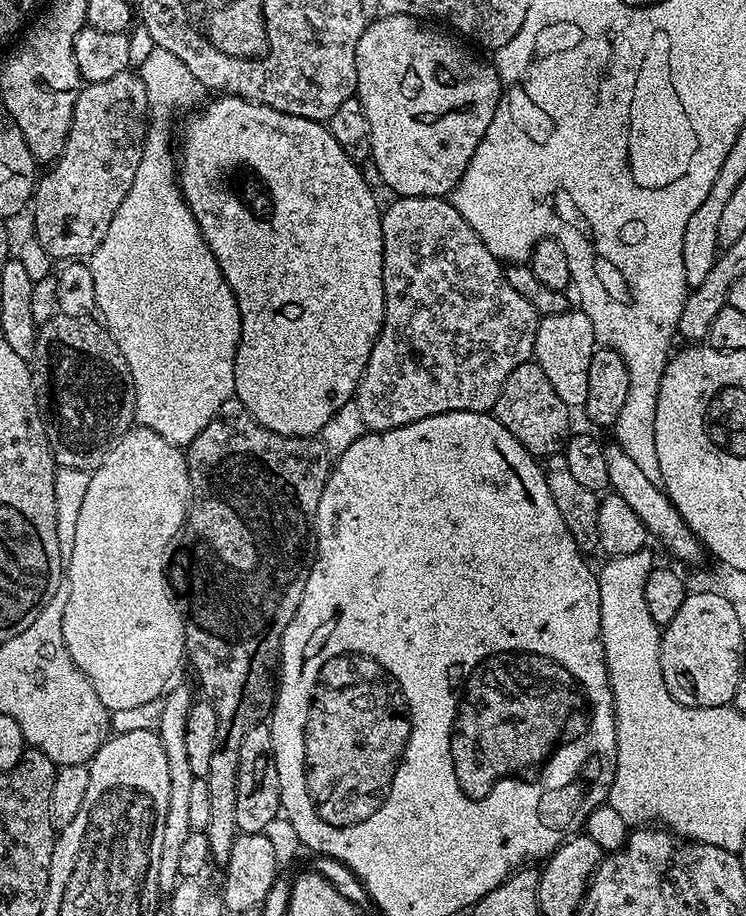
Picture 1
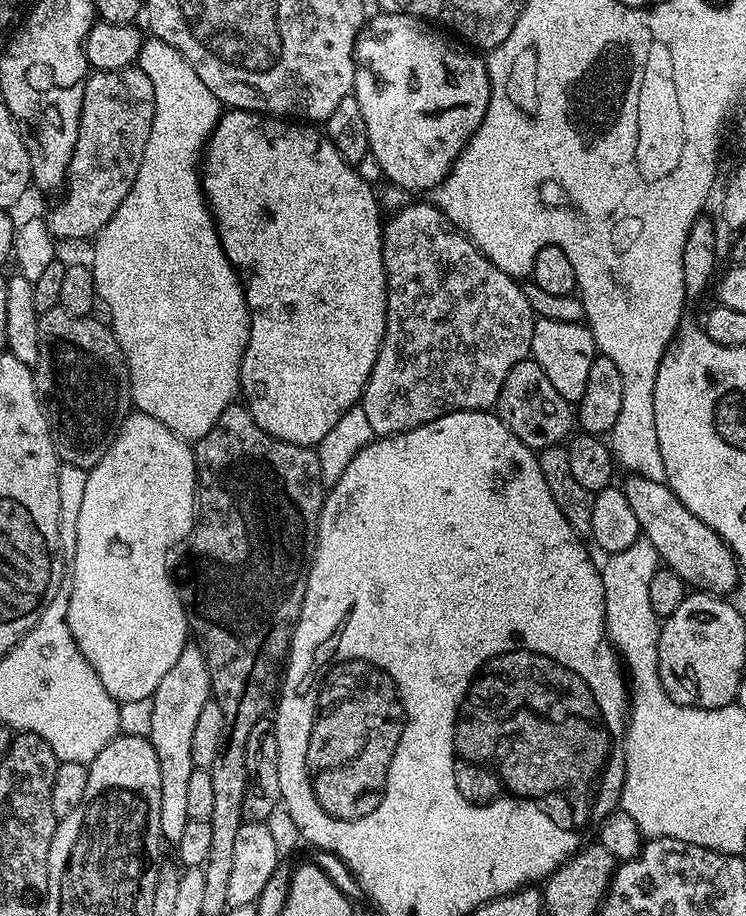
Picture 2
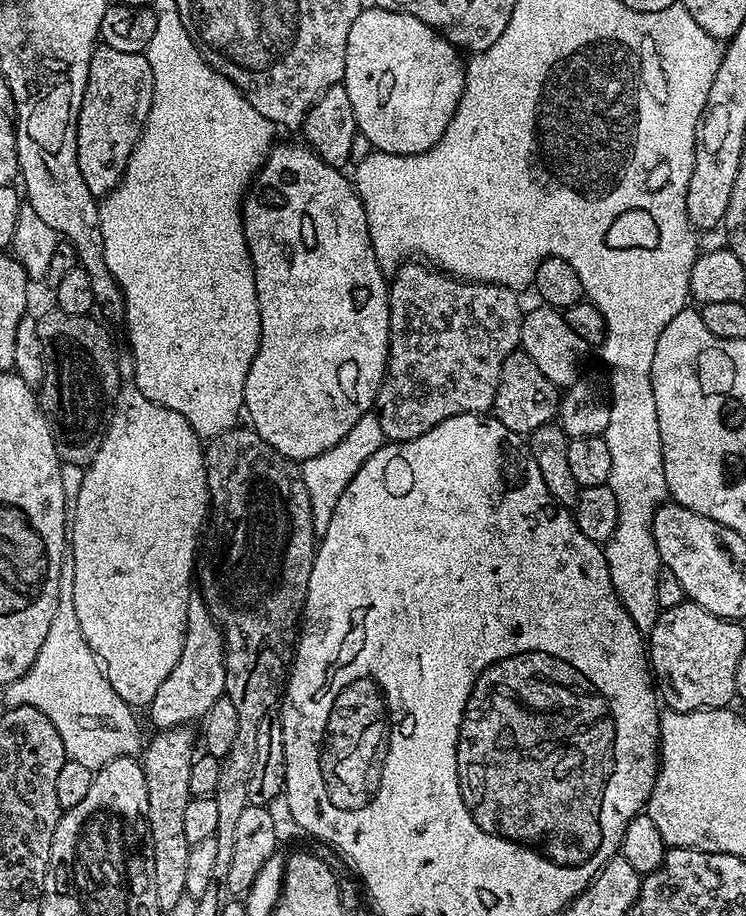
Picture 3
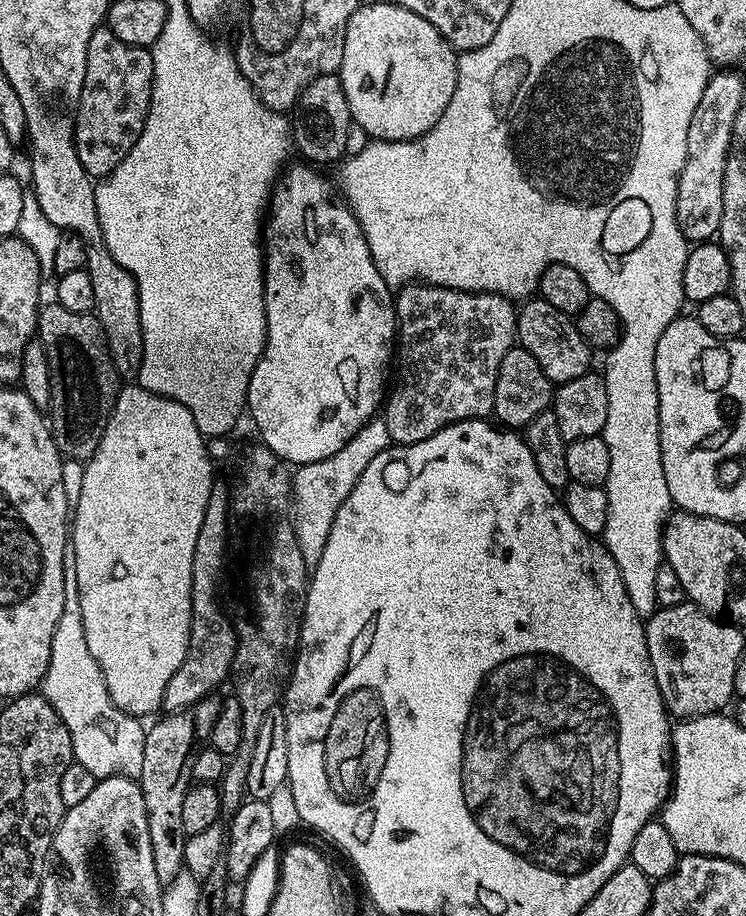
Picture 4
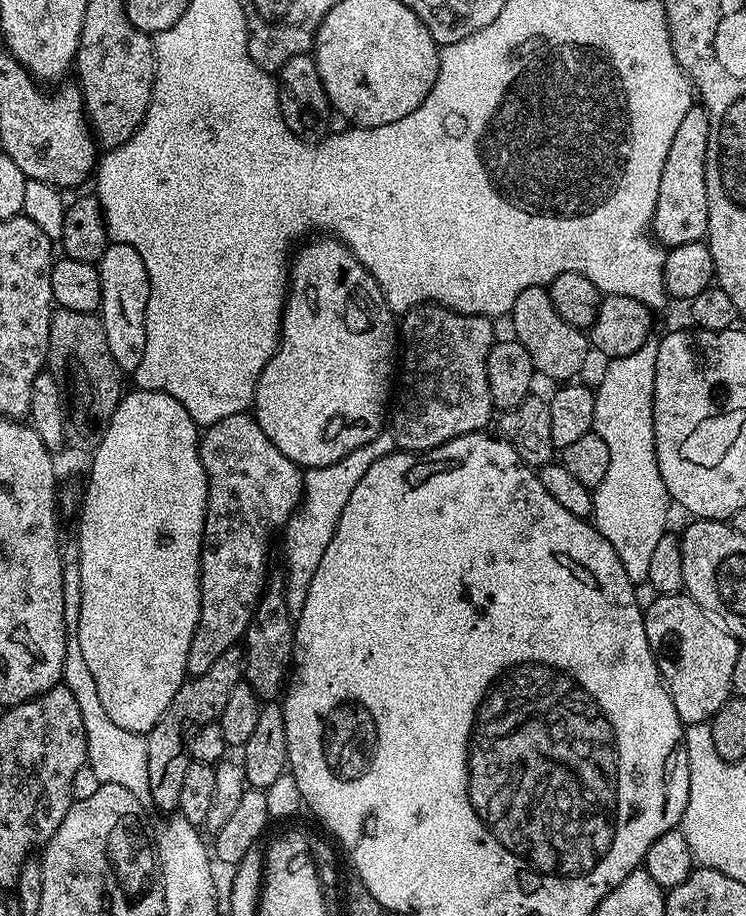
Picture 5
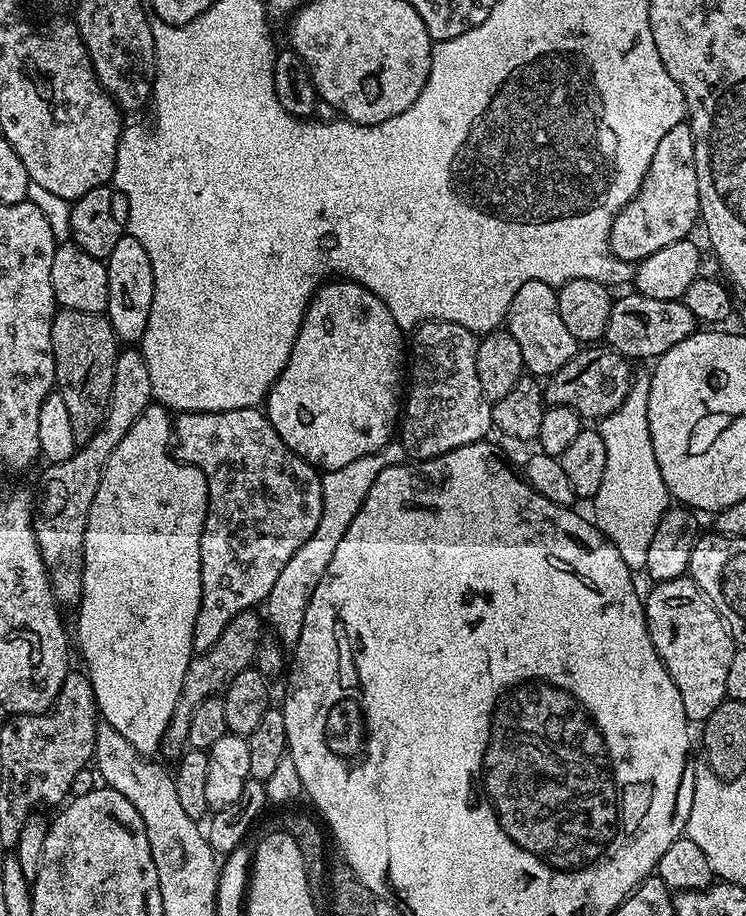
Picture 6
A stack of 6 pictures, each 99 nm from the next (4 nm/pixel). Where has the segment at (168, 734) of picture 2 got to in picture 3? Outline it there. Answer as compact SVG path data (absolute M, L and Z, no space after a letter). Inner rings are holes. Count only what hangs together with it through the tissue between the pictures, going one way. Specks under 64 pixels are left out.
M189 595L188 621L184 631L182 654L174 670L166 674L166 682L158 686L158 694L154 694L150 705L152 720L157 724L155 727L167 730L191 725L191 720L199 721L206 714L206 710L210 710L210 706L214 706L214 702L218 702L218 698L225 695L225 682L224 636L201 596Z

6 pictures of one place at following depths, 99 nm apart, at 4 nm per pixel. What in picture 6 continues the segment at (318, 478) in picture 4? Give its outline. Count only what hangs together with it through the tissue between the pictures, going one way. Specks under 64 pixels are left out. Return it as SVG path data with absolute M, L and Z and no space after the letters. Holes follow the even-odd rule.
M393 438L374 454L366 454L366 458L358 458L347 466L338 466L338 470L330 470L321 475L322 514L318 518L318 526L315 527L314 534L310 534L310 538L306 538L306 542L298 546L294 558L286 562L266 601L267 627L268 624L272 627L271 635L279 640L281 645L295 646L298 642L298 634L302 634L302 618L306 618L306 606L310 606L314 586L322 582L322 574L326 574L326 566L330 566L330 558L334 558L334 550L338 547L338 542L342 542L342 534L346 534L350 522L354 522L354 514L358 514L366 494L370 492L370 486L374 484L374 478L378 478L382 470L405 463L405 460L403 446L399 439Z

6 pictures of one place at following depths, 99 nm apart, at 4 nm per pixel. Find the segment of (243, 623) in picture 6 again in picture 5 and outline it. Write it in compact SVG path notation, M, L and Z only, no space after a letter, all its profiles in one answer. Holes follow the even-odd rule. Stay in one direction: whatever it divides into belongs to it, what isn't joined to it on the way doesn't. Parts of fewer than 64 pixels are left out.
M239 647L226 650L206 674L198 674L185 679L184 685L174 694L170 706L166 706L166 714L158 718L156 725L146 734L148 742L148 783L147 799L153 800L162 811L172 814L180 807L178 794L182 794L182 778L190 763L188 751L190 742L194 742L194 734L206 726L217 723L230 699L230 690L241 683L244 675L244 654Z

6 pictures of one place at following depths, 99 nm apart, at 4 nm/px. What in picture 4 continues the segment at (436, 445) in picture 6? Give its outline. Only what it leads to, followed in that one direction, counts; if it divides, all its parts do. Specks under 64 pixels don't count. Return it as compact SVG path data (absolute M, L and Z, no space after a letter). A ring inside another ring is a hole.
M413 282L399 289L394 303L400 369L396 372L396 385L393 388L391 385L382 408L382 419L389 428L390 440L396 444L417 444L447 424L487 417L494 409L498 366L517 339L518 312L515 307L512 309L513 301L488 292L460 292L456 288Z

